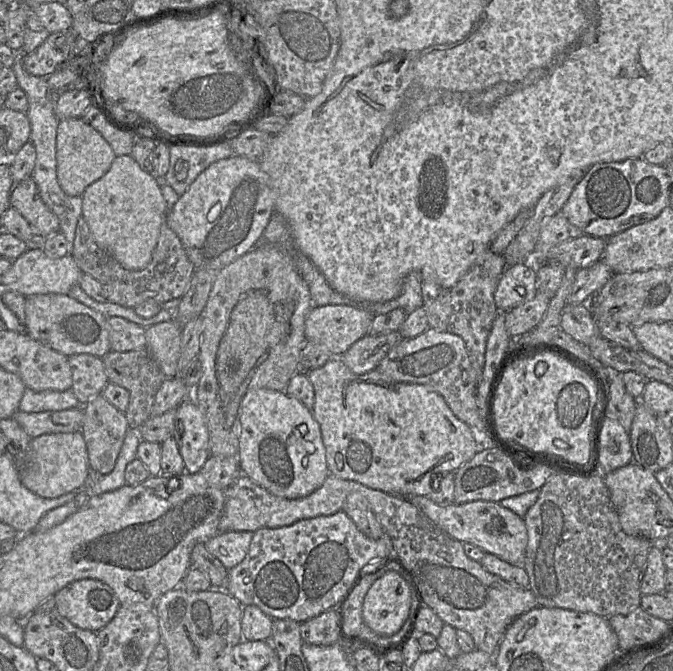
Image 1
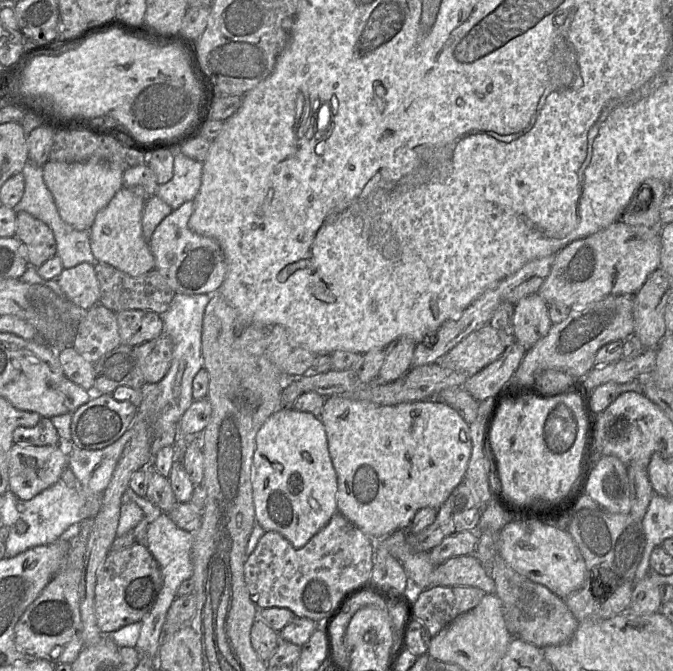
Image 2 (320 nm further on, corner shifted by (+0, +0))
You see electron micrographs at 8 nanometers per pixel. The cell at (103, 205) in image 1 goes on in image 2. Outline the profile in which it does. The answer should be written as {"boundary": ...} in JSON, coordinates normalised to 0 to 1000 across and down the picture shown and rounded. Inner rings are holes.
{"boundary":[[[178,280],[141,322],[132,341],[134,368],[144,390],[162,393],[193,411],[208,411],[230,398],[230,385],[211,344],[215,295],[198,282]]]}

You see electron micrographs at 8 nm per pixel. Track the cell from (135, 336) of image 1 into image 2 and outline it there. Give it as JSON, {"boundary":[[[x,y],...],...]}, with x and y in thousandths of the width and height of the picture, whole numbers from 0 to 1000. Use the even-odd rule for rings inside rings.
{"boundary":[[[143,453],[114,484],[107,516],[135,541],[180,514],[172,466]]]}

